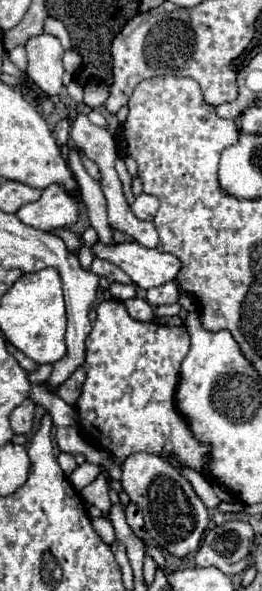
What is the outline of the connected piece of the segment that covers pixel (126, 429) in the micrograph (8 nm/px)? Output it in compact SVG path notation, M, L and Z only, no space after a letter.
M108 300L98 304L96 320L92 324L92 332L86 340L86 364L88 378L82 386L82 394L78 398L76 410L80 416L82 430L94 434L100 444L108 450L116 464L122 464L130 454L136 452L152 452L162 458L178 456L182 466L196 470L198 474L208 472L210 446L202 444L194 438L188 422L176 408L176 386L180 378L180 364L190 350L190 334L184 324L166 326L156 322L138 322L130 318L124 304L120 300Z

